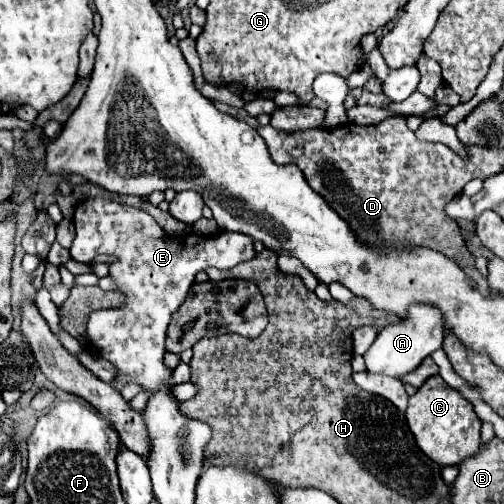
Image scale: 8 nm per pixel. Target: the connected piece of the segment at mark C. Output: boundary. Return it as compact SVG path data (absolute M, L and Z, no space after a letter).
M440 376L428 378L416 394L410 396L406 418L420 450L440 466L456 466L480 450L480 418L476 416L472 404Z

